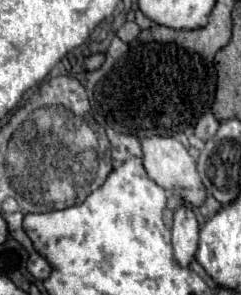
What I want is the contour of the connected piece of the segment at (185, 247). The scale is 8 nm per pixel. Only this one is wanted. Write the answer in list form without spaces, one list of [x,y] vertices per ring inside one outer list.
[[[179,206],[173,214],[173,252],[181,266],[189,266],[199,246],[199,224],[191,206]]]

